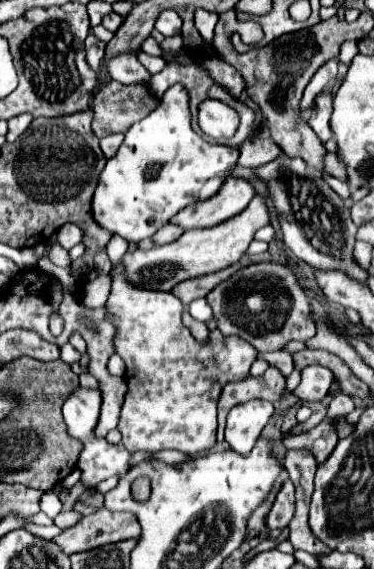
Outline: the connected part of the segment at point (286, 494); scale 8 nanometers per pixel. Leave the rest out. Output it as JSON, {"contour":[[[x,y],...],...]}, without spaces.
{"contour":[[[287,479],[281,491],[277,493],[271,513],[267,515],[267,525],[271,529],[285,529],[293,519],[293,515],[295,515],[295,489],[293,483]]]}

